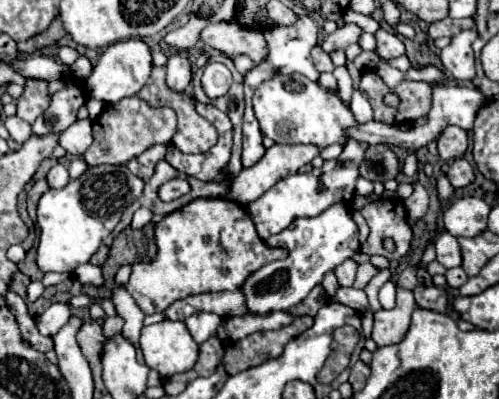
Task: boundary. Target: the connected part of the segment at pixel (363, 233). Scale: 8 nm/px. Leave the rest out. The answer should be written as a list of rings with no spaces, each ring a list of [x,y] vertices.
[[[352,211],[352,219],[354,219],[354,221],[356,221],[356,225],[358,225],[359,241],[362,245],[368,238],[370,232],[369,227],[366,225],[364,217],[362,217],[358,211]]]

